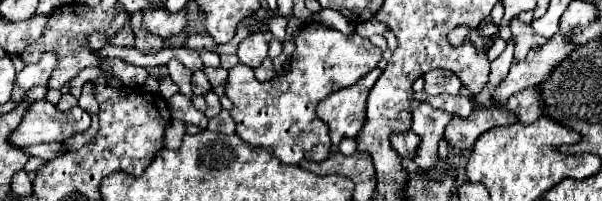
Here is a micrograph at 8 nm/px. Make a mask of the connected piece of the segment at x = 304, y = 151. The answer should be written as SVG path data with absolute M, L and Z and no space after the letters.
M315 20L305 22L293 42L295 52L287 62L287 72L267 82L257 82L253 68L237 64L229 70L225 94L233 102L231 116L237 122L237 134L245 142L265 148L281 164L299 164L301 160L323 162L331 154L331 138L329 126L317 120L317 104L329 94L359 82L377 66L383 52L357 32L343 34Z

